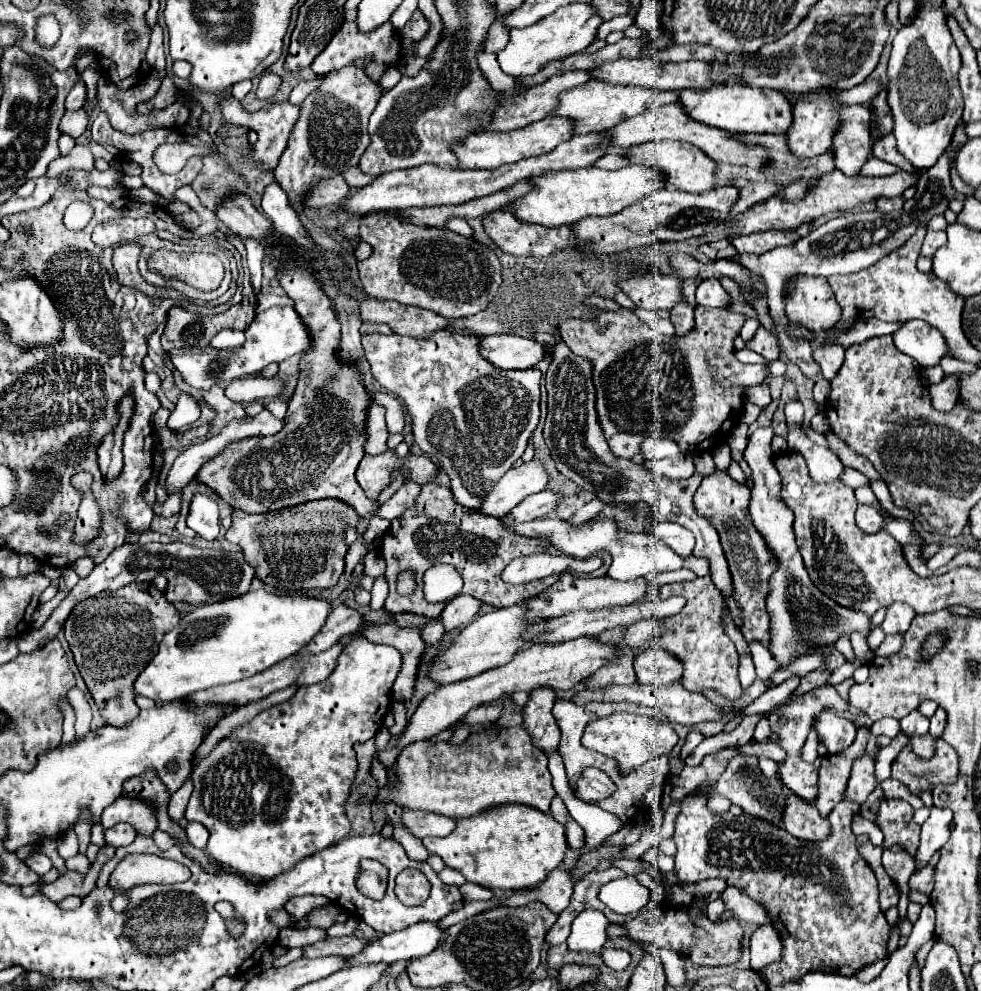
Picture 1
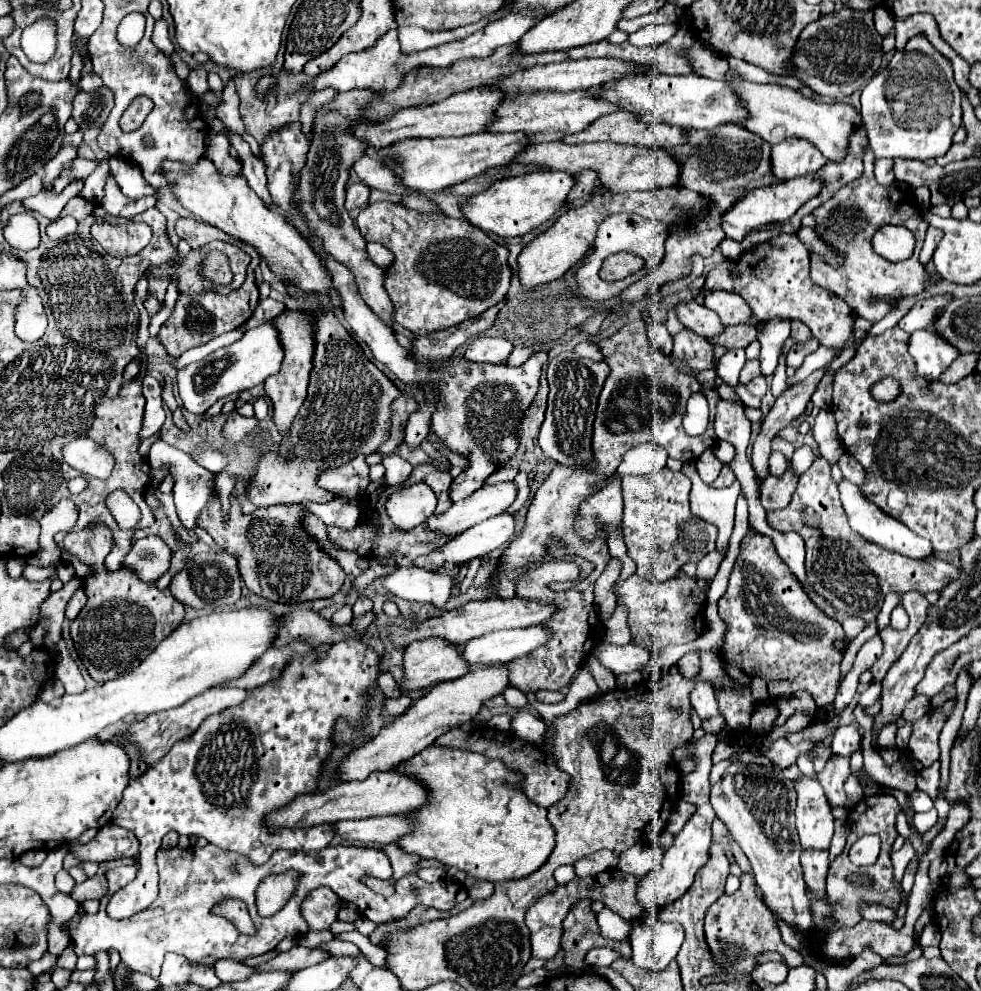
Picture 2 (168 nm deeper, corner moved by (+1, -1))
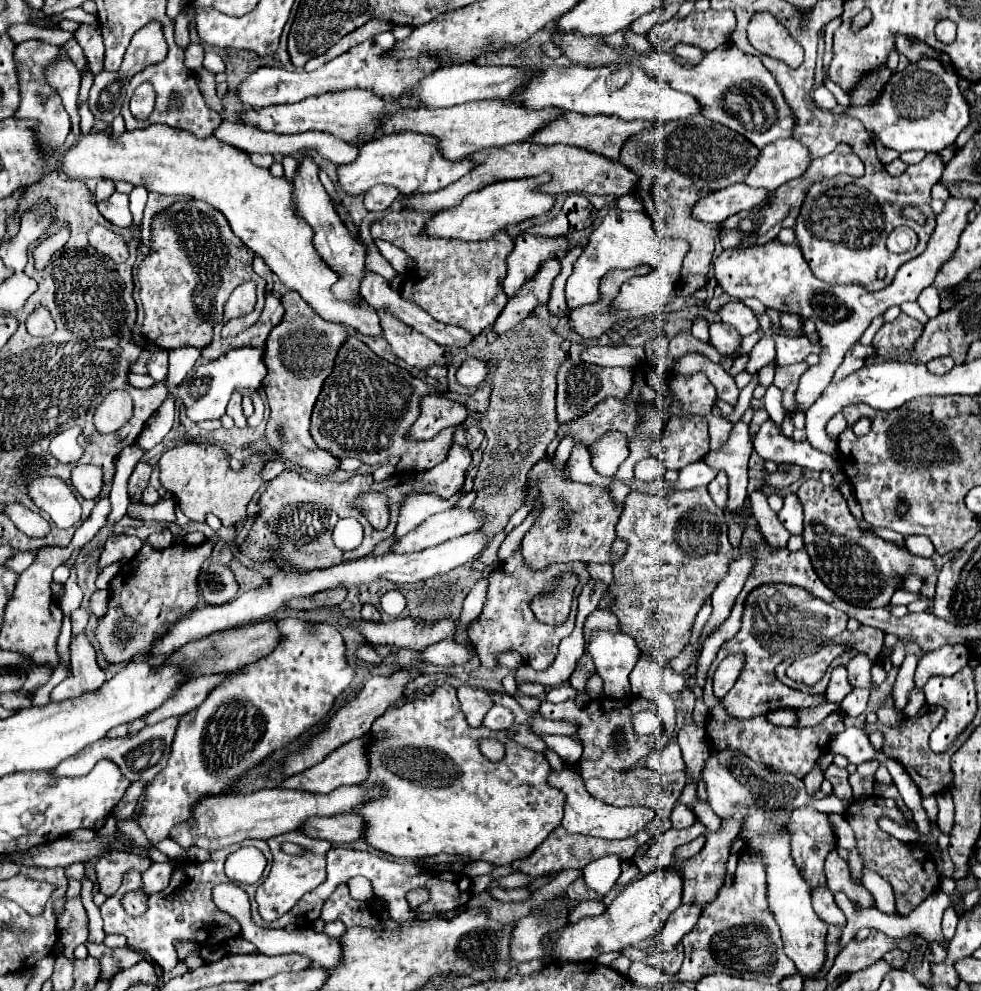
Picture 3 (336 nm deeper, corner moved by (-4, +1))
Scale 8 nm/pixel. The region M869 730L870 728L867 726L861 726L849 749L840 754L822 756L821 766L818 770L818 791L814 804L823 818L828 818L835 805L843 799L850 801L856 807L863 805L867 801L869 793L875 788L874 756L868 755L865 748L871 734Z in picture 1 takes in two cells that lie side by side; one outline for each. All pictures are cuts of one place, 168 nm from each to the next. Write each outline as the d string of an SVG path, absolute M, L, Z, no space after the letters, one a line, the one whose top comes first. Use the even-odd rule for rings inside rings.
M861 726L849 749L840 754L822 756L814 804L823 818L828 818L835 805L844 799L853 763L866 753L865 747L871 734L869 730L867 726Z
M863 753L863 756L853 763L844 799L856 807L863 805L875 785L874 756Z

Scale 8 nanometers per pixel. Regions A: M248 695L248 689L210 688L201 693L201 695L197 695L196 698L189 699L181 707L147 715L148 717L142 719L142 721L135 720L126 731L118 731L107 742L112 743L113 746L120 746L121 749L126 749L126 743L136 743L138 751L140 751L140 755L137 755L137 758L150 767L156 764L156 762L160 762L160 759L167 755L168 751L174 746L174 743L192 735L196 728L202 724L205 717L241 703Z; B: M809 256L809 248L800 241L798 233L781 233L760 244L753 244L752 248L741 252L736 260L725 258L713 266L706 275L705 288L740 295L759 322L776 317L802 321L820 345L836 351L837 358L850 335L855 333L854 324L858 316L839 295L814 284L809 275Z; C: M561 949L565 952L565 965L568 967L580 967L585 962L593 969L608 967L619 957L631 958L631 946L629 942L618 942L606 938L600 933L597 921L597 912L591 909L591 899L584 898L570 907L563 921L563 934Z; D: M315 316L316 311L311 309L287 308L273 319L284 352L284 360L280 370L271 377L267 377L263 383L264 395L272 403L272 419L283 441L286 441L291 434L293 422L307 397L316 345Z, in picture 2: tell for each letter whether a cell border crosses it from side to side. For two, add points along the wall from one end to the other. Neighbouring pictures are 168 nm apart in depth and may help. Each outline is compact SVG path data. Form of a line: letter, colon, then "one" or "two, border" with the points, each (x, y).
A: one
B: one
C: two, border (585, 954), (593, 947), (606, 946), (616, 950), (621, 956)
D: one

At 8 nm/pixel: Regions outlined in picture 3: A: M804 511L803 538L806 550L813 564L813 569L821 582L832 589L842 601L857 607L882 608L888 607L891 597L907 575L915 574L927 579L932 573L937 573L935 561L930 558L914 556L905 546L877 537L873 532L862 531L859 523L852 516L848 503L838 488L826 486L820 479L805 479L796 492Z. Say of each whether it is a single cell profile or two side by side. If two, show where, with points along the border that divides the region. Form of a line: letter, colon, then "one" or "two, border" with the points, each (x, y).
A: one

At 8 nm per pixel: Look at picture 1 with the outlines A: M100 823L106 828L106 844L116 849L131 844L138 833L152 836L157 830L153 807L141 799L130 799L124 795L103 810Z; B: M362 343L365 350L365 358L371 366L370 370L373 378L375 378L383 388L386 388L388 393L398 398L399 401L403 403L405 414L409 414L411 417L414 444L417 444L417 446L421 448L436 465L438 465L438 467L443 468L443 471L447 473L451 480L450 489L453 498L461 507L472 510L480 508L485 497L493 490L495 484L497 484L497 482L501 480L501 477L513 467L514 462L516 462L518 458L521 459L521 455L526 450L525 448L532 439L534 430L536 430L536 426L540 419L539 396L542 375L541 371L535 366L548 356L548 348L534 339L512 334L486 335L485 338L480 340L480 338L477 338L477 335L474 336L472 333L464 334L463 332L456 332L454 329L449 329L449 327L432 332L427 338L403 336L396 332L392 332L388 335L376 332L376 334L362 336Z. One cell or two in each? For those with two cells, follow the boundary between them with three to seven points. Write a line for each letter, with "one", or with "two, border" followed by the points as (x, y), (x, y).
A: two, border (106, 829), (119, 821), (126, 821), (138, 832)
B: two, border (480, 340), (480, 354), (497, 367), (502, 369), (534, 367)

